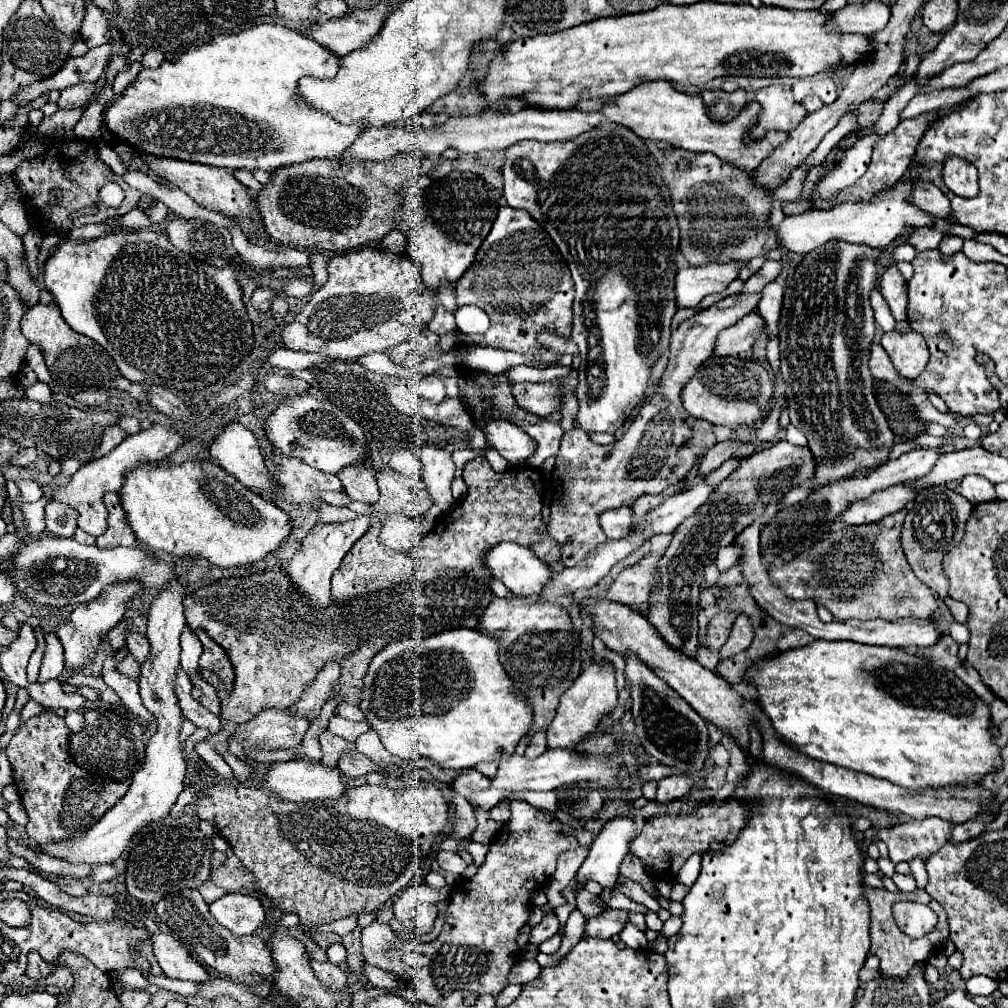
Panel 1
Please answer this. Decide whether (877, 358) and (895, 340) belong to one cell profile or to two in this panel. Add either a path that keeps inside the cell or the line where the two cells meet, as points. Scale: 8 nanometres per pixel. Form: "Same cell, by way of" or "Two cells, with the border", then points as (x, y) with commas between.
Two cells, with the border (879, 342), (890, 356), (896, 371), (903, 378), (915, 380)

